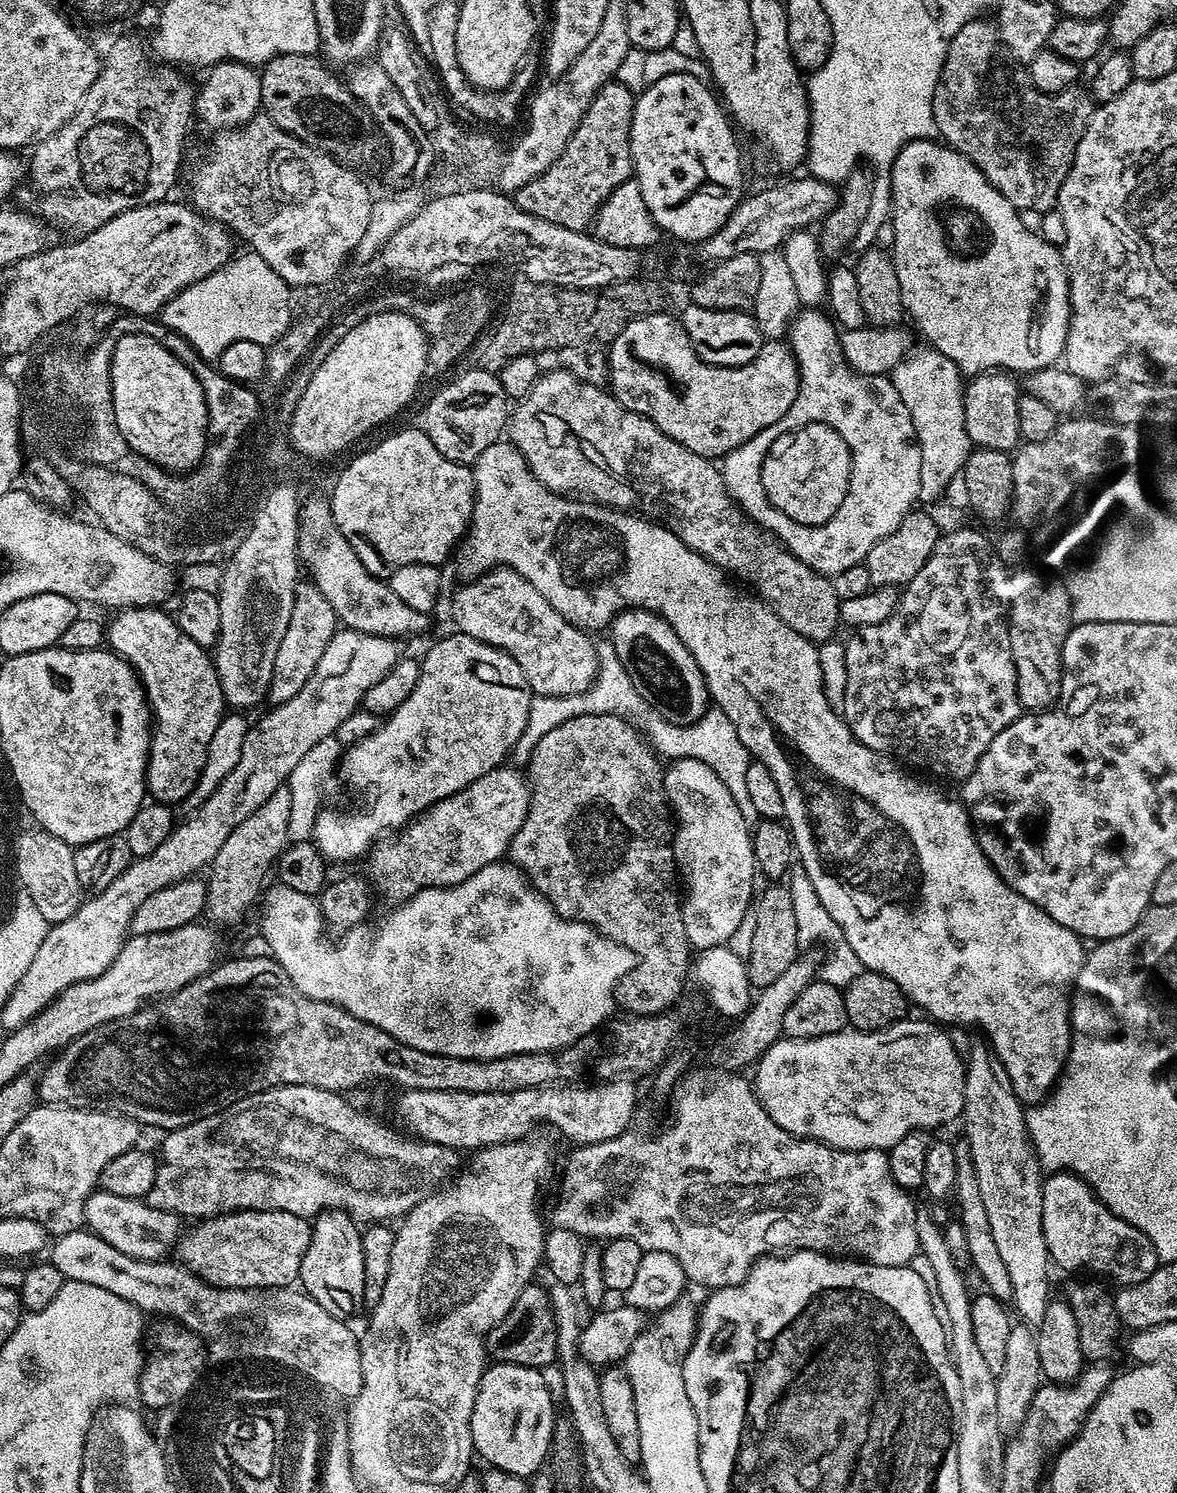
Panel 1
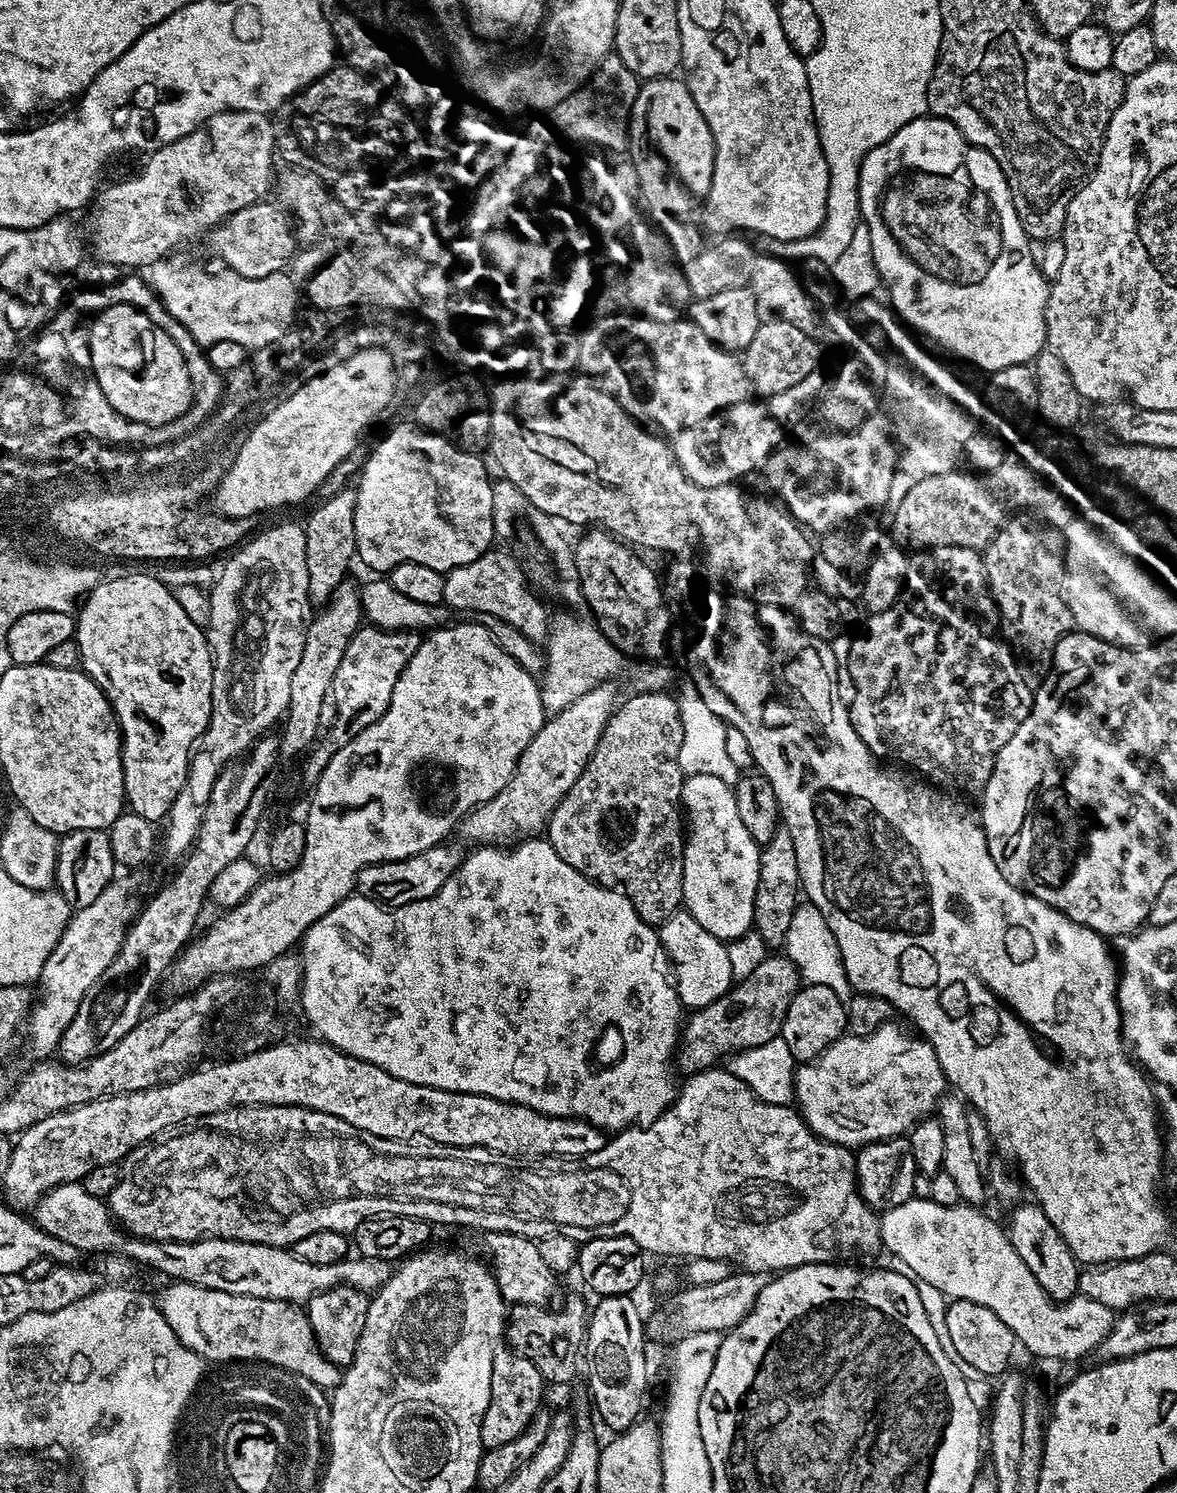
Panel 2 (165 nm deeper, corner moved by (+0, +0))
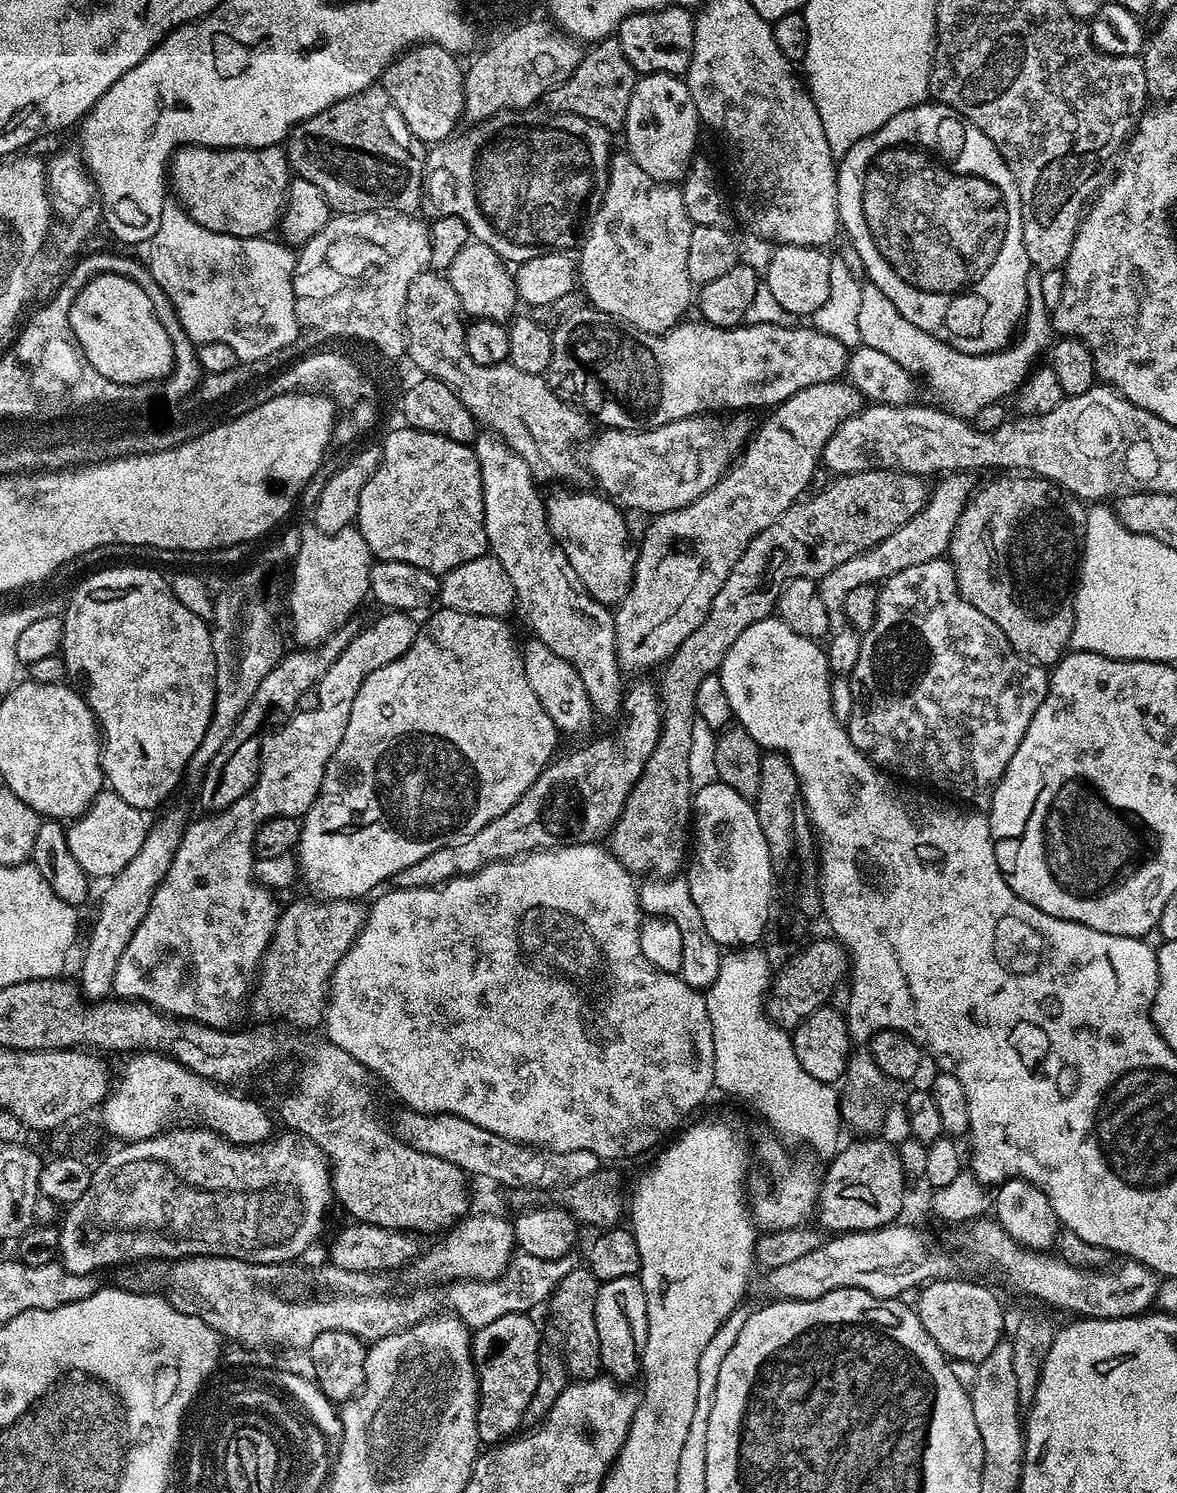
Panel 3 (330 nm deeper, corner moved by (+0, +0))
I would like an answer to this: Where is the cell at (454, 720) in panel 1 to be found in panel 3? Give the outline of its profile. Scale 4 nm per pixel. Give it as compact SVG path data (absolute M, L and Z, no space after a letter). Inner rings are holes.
M440 608L428 621L419 625L414 642L406 654L402 654L394 662L374 670L362 682L358 694L354 698L354 706L350 710L350 718L346 722L346 734L342 734L342 742L338 742L338 750L330 758L326 766L324 781L320 794L312 807L304 813L300 826L300 842L298 845L298 868L302 880L308 883L313 897L322 900L348 900L364 898L371 888L379 886L383 880L391 881L406 866L414 866L414 862L422 862L426 854L434 854L434 850L446 848L464 840L470 834L482 830L486 822L494 822L498 814L506 814L514 802L526 794L529 786L540 777L543 768L557 755L556 736L558 730L542 710L542 702L534 698L534 690L530 690L530 682L526 682L524 657L521 645L516 644L512 632L508 629L507 619L499 616L475 616L462 614L458 610Z

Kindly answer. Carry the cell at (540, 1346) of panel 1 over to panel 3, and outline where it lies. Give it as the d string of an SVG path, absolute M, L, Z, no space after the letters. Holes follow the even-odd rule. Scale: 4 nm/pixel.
M579 1266L558 1282L550 1297L552 1324L556 1327L557 1338L564 1343L562 1355L565 1368L573 1381L592 1380L602 1372L598 1326L594 1318L594 1306L596 1305L596 1295L600 1293L600 1285L601 1281L596 1279L596 1275L588 1267Z

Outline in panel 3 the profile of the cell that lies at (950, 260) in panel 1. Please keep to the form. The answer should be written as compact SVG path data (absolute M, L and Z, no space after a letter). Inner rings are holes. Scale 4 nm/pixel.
M925 102L915 108L907 108L898 113L890 122L886 122L874 134L860 140L849 152L843 153L836 174L838 182L838 214L843 235L848 235L847 243L852 245L861 258L863 275L871 284L878 286L886 298L898 308L907 321L924 330L926 334L936 336L942 343L957 348L969 355L986 355L1008 347L1017 335L1028 305L1027 272L1029 270L1026 246L1022 242L1022 210L1020 195L1014 178L994 142L982 134L982 130L968 123L953 108L944 104Z

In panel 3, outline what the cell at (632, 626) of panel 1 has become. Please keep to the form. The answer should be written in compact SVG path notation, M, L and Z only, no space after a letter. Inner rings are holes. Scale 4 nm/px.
M556 492L548 496L549 528L588 595L607 606L616 606L632 585L637 549L628 541L625 513L611 499L593 492Z

